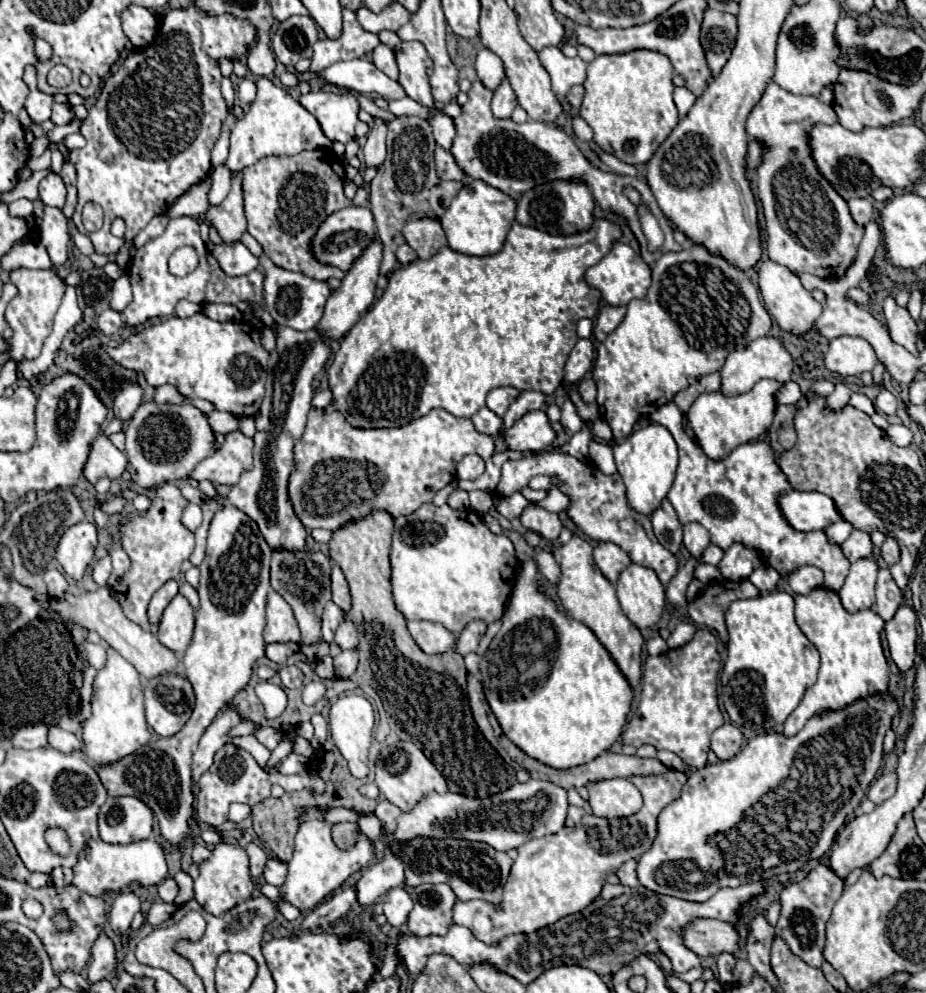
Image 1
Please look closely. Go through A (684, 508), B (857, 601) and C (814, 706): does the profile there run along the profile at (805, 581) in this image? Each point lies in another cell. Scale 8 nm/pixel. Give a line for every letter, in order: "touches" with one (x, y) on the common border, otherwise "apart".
A: touches (811, 565)
B: apart
C: touches (809, 591)

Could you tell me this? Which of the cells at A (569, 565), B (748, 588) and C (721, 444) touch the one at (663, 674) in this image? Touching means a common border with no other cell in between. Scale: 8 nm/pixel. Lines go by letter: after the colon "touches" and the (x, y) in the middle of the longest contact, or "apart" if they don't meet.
A: touches (642, 669)
B: touches (711, 632)
C: apart

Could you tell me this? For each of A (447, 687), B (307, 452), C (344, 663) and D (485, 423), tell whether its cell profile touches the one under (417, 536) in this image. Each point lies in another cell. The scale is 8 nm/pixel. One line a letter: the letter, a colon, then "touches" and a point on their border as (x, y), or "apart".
A: touches (390, 574)
B: touches (414, 511)
C: apart
D: apart

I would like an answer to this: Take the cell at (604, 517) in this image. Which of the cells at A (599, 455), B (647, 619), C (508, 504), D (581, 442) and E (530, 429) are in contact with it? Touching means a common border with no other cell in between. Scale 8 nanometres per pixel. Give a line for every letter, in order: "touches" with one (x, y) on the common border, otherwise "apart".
A: touches (600, 469)
B: touches (651, 569)
C: touches (512, 493)
D: touches (567, 452)
E: touches (544, 449)

